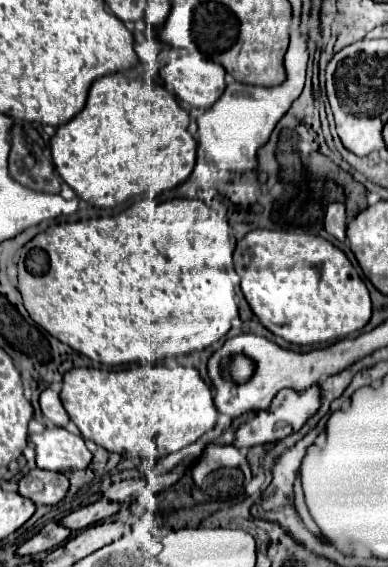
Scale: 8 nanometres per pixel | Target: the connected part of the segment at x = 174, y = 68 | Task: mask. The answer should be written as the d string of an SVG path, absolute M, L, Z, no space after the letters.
M192 55L178 57L160 71L162 81L176 97L198 109L208 109L222 97L226 89L224 75L222 65Z

